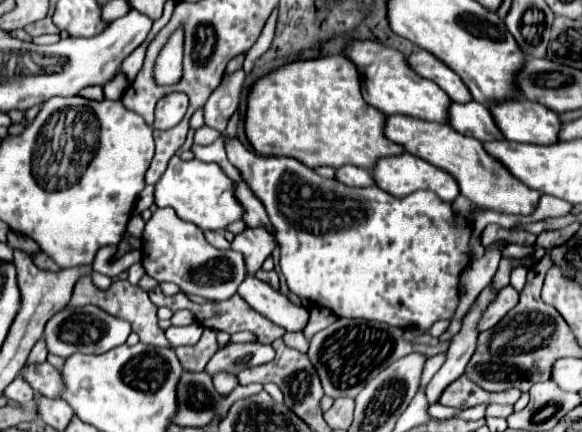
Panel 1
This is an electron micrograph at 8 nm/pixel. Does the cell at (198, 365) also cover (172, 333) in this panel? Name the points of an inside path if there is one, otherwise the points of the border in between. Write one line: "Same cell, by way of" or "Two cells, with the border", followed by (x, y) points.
Two cells, with the border (174, 348), (179, 346), (195, 345), (202, 338), (205, 328)

